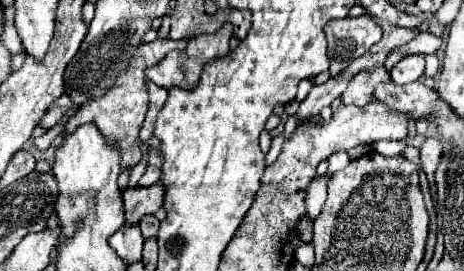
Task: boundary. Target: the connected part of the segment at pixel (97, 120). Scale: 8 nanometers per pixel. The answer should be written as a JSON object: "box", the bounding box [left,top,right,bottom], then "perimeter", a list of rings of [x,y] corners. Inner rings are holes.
{"box":[67,39,189,167],"perimeter":[[[155,39],[151,43],[141,43],[139,49],[133,53],[133,61],[129,63],[127,71],[123,71],[119,75],[119,81],[115,81],[115,85],[105,93],[105,97],[101,97],[99,101],[89,101],[87,105],[81,105],[79,111],[69,119],[67,133],[73,133],[83,123],[95,123],[109,141],[117,141],[121,145],[121,151],[123,151],[121,167],[135,167],[143,157],[139,131],[141,131],[141,125],[143,125],[143,119],[147,113],[147,105],[149,105],[149,89],[147,89],[145,69],[149,69],[151,65],[157,65],[169,51],[175,51],[175,49],[183,51],[187,47],[187,41],[189,39],[179,39],[179,41]]]}

